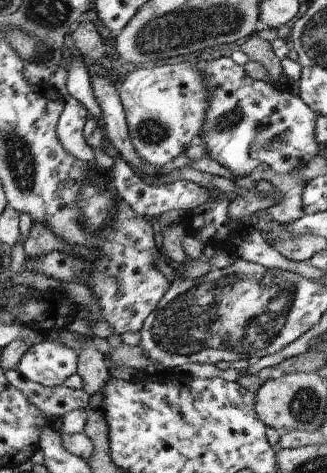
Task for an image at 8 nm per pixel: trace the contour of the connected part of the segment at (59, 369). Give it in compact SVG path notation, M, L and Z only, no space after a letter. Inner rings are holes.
M41 340L28 346L16 363L16 371L24 379L54 387L77 371L76 352L62 343Z

